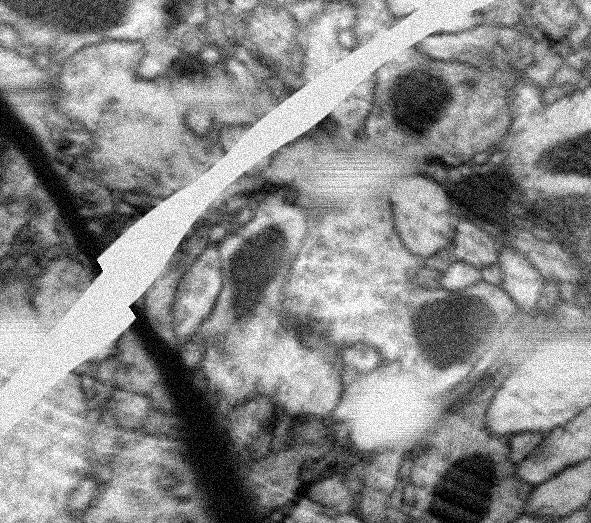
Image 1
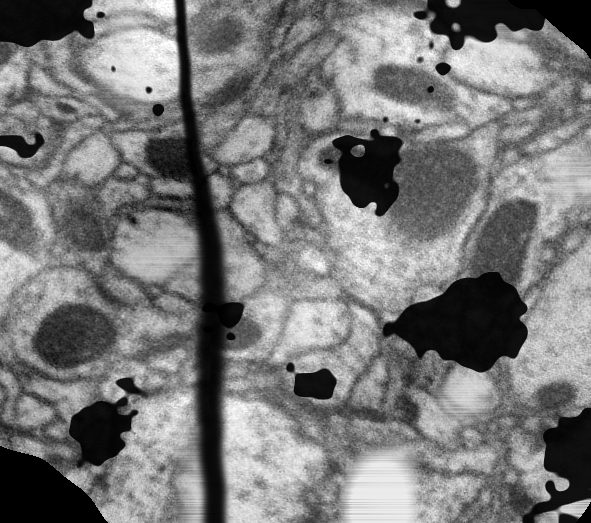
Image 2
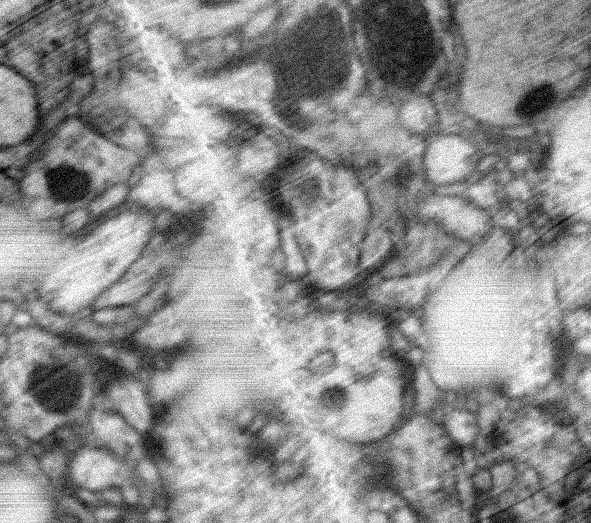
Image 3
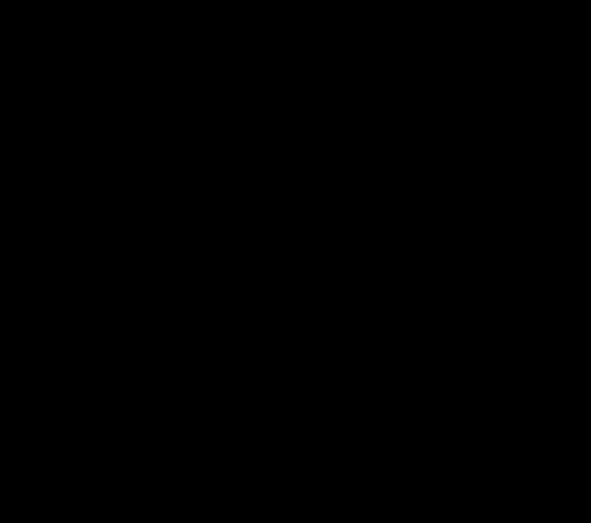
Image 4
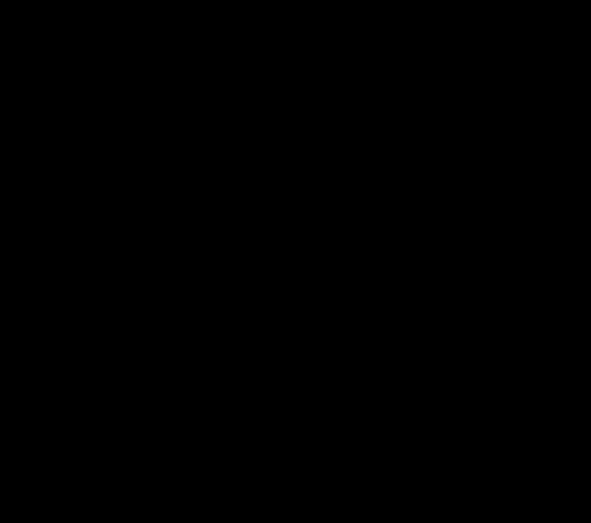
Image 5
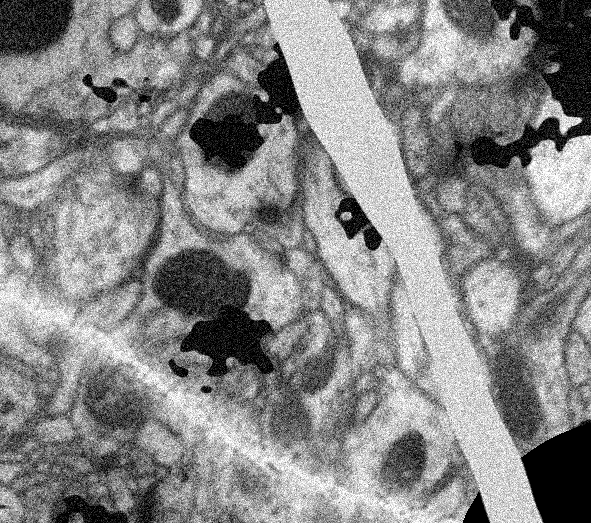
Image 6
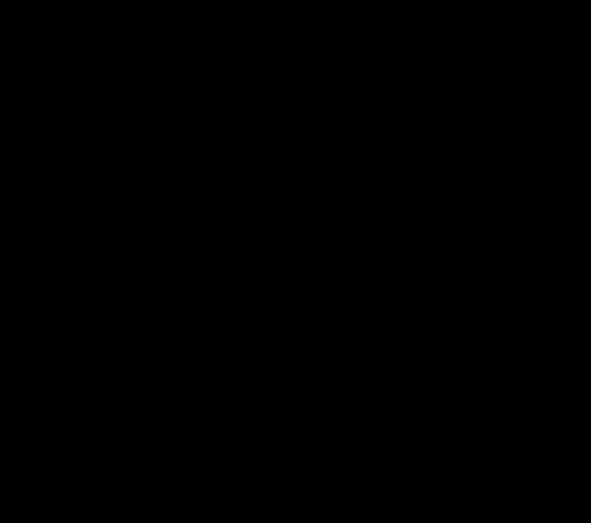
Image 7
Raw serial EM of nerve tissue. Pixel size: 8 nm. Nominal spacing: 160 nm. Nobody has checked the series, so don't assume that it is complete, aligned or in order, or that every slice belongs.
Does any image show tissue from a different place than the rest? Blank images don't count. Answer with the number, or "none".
none

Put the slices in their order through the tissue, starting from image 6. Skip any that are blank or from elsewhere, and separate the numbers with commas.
6, 3, 2, 1

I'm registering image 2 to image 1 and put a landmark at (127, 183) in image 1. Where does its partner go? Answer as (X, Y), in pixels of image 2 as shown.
(312, 429)

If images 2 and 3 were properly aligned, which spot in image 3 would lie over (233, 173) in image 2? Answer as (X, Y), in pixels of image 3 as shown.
(161, 135)

